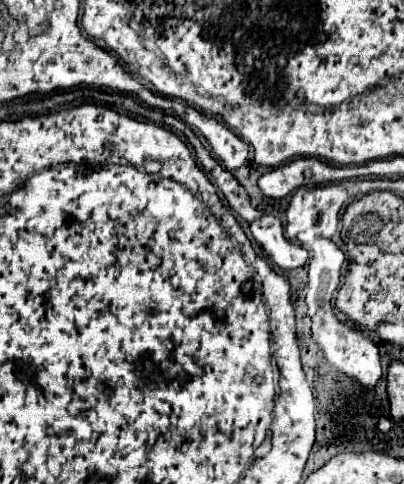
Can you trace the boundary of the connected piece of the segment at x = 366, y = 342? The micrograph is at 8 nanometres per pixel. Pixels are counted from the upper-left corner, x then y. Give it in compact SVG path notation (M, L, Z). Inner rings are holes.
M308 232L300 233L304 240L300 243L309 253L310 265L308 265L308 295L306 295L306 303L308 303L308 315L312 321L311 335L314 341L318 343L318 347L322 349L322 353L326 355L326 359L342 373L346 373L350 379L358 381L364 391L372 391L372 387L378 385L380 377L382 377L382 367L380 367L380 355L378 355L378 347L376 343L356 325L348 325L336 319L334 311L332 311L332 293L340 283L340 269L344 263L344 253L330 241L330 239L319 239L322 237L311 237L308 241Z

